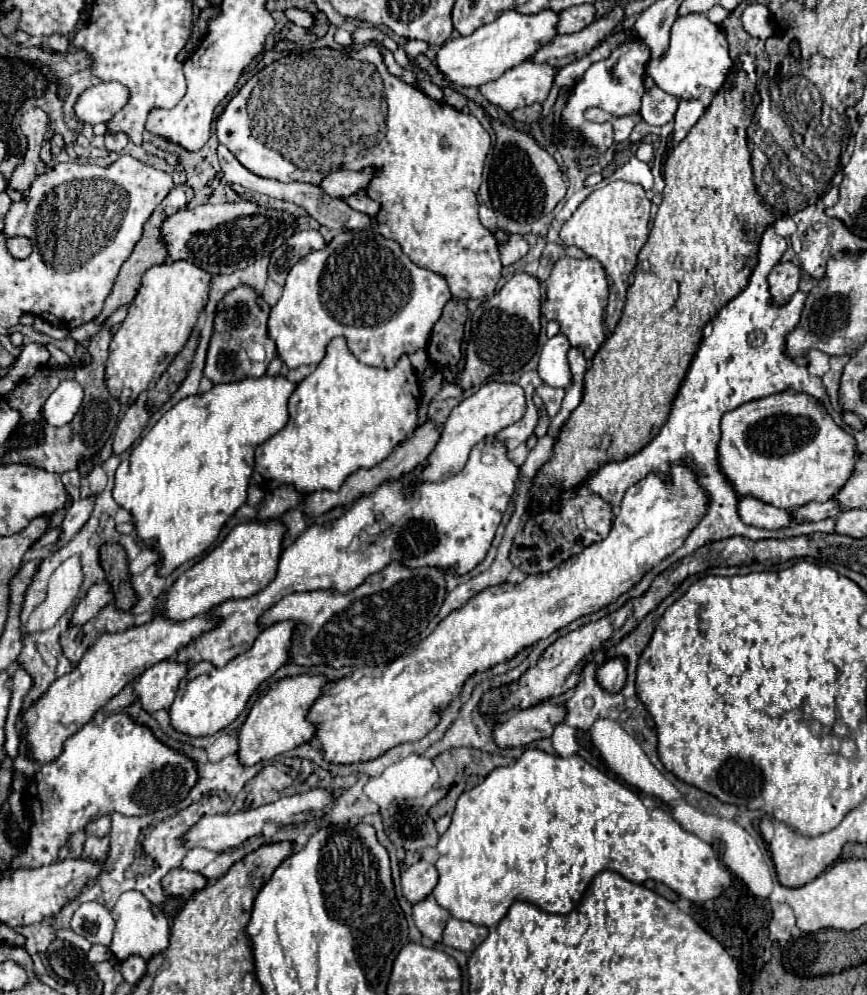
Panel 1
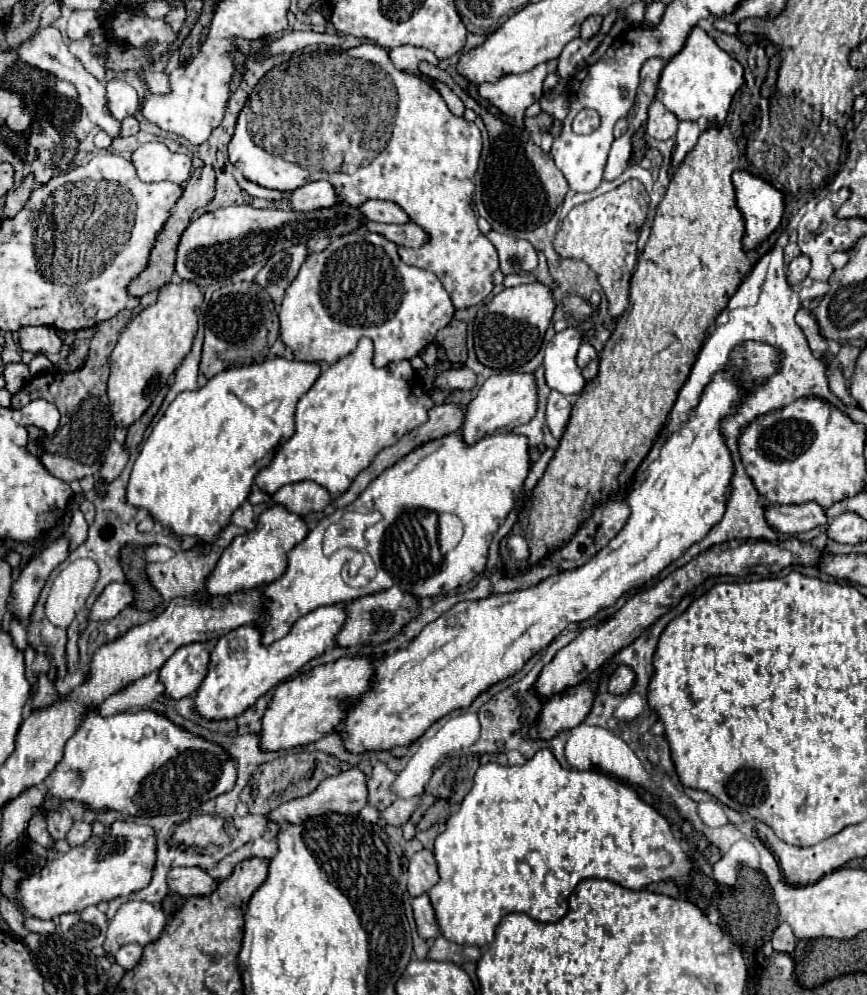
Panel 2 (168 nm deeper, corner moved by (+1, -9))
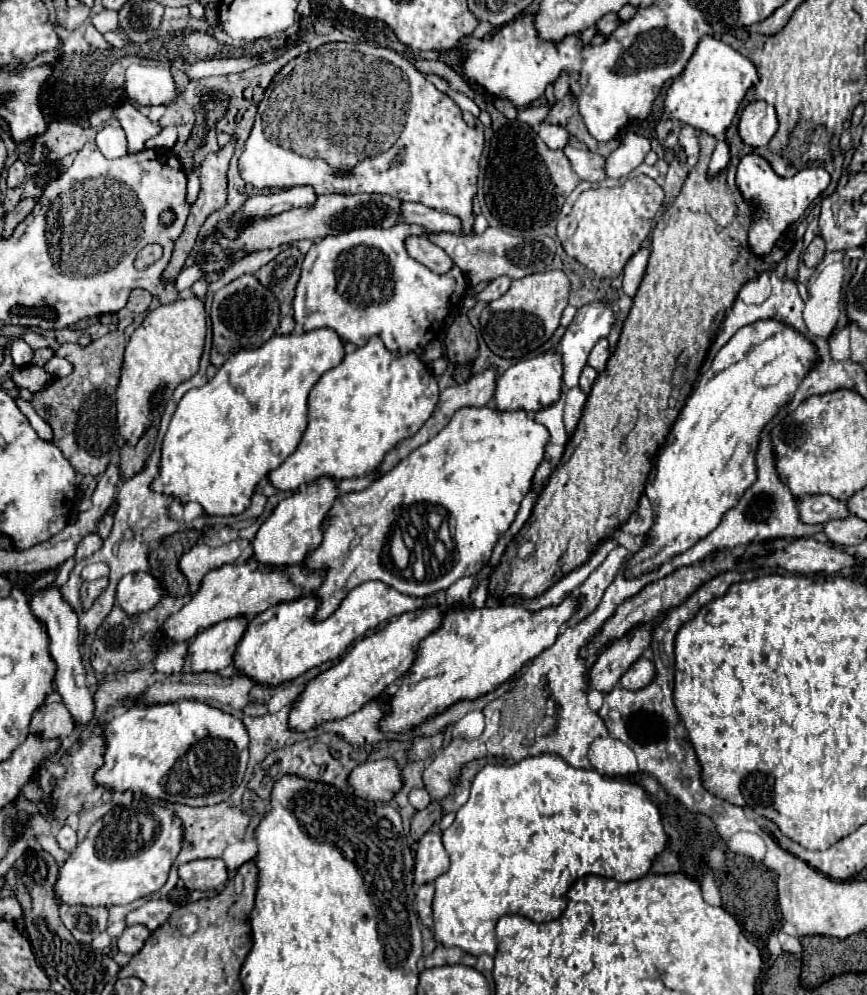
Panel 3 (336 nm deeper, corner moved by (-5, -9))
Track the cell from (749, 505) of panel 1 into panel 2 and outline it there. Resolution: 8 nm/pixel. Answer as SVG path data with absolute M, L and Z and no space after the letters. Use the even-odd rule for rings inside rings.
M816 502L788 504L788 506L772 504L766 508L766 518L774 530L784 532L784 534L808 532L816 526L828 524L828 516L824 512L824 508Z

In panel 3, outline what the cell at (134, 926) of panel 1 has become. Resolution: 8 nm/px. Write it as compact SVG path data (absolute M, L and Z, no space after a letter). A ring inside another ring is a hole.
M168 898L150 900L126 916L126 926L142 924L150 932L154 932L158 926L162 926L166 922L166 918L172 914L172 910L174 910L174 904Z

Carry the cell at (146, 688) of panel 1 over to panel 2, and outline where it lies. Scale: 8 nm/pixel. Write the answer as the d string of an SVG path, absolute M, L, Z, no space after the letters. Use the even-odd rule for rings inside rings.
M194 642L178 648L158 674L160 682L166 686L168 698L180 700L198 690L208 674L208 664L208 642Z

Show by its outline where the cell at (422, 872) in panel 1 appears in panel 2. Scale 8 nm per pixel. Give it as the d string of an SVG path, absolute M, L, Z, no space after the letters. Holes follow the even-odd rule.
M418 850L408 864L408 892L410 896L420 896L428 892L438 882L438 866L432 850Z

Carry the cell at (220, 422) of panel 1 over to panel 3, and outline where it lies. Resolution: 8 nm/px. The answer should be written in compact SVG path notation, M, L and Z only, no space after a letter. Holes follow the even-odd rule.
M328 328L272 336L262 348L238 350L202 388L188 390L166 430L160 448L160 470L150 488L182 504L198 502L206 516L236 516L250 506L254 488L270 470L278 468L298 446L306 430L306 398L324 372L344 358L344 342Z

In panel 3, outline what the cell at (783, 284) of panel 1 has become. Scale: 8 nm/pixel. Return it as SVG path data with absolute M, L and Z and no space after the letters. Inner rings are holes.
M816 236L816 238L810 242L810 246L804 250L802 260L804 260L804 264L806 264L808 268L816 268L816 266L822 262L822 258L824 258L824 240Z

